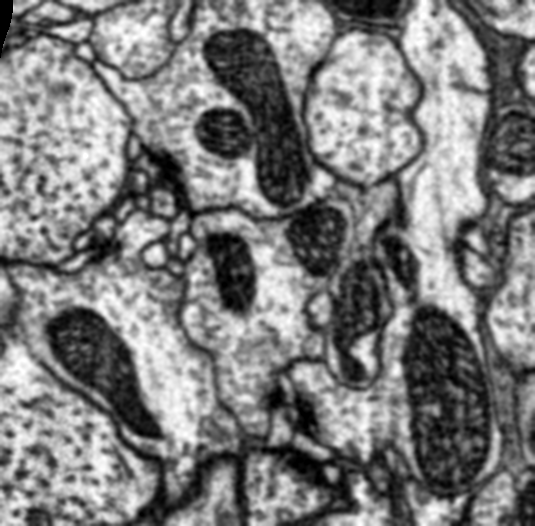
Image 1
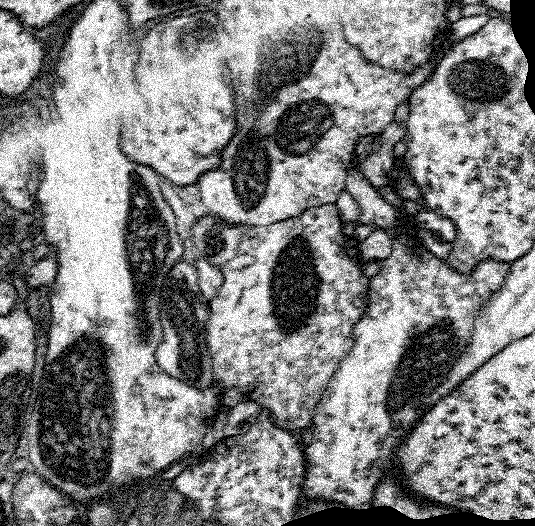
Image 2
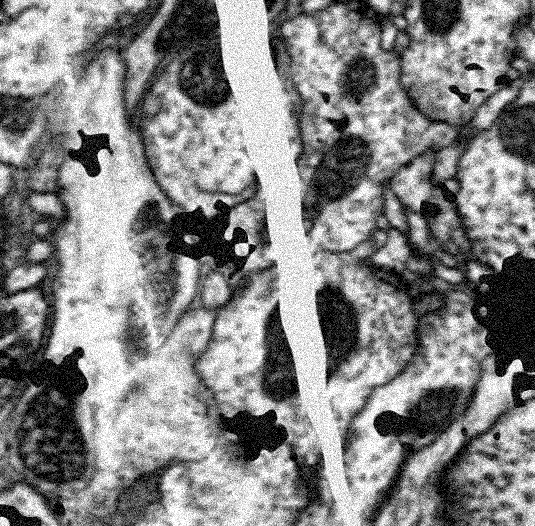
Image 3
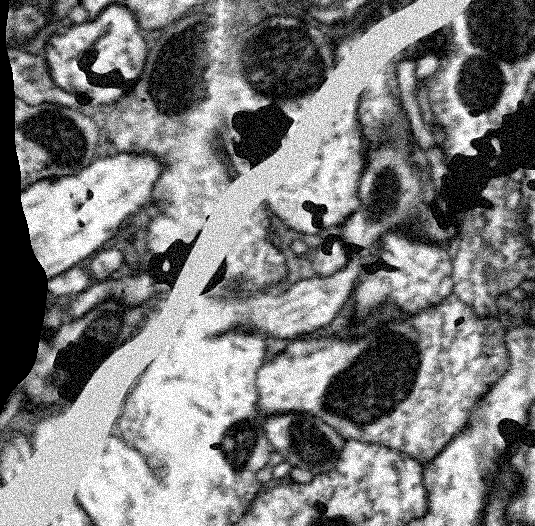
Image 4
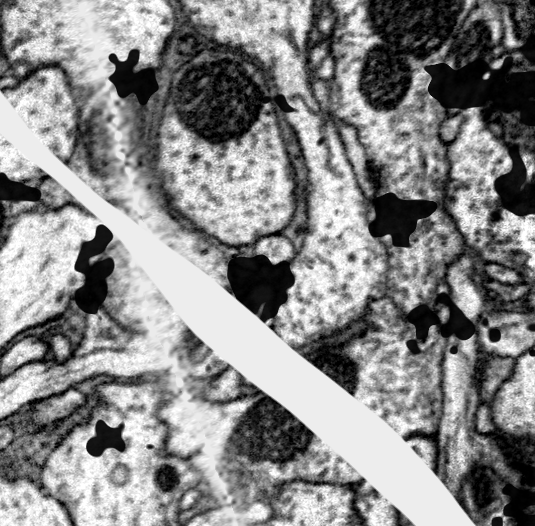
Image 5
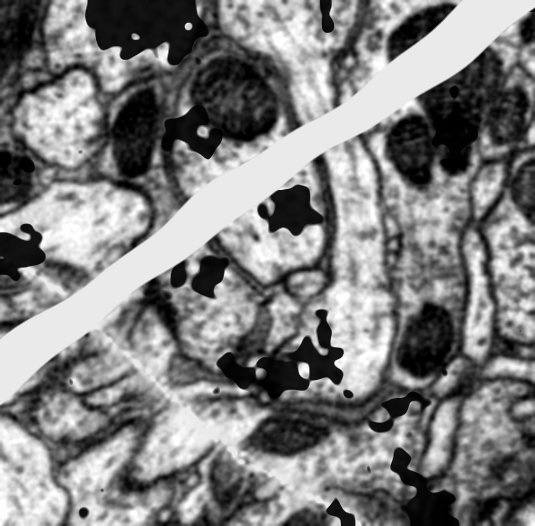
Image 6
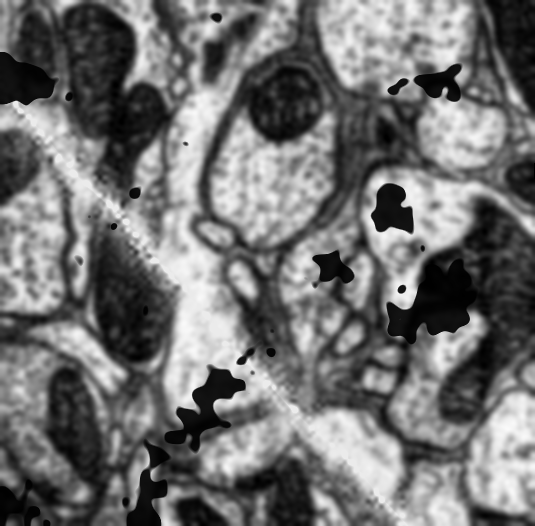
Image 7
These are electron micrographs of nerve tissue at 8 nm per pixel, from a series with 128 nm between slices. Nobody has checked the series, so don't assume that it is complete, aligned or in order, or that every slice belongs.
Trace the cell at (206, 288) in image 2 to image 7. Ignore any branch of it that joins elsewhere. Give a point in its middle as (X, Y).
(218, 235)

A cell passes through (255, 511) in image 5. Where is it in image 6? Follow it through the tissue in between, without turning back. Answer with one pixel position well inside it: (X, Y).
(265, 490)

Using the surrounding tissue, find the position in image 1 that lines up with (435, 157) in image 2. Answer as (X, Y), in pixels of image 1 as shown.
(97, 169)

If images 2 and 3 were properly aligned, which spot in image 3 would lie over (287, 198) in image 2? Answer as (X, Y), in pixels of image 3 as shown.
(330, 228)

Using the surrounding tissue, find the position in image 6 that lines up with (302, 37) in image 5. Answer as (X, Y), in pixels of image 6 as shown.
(327, 45)

